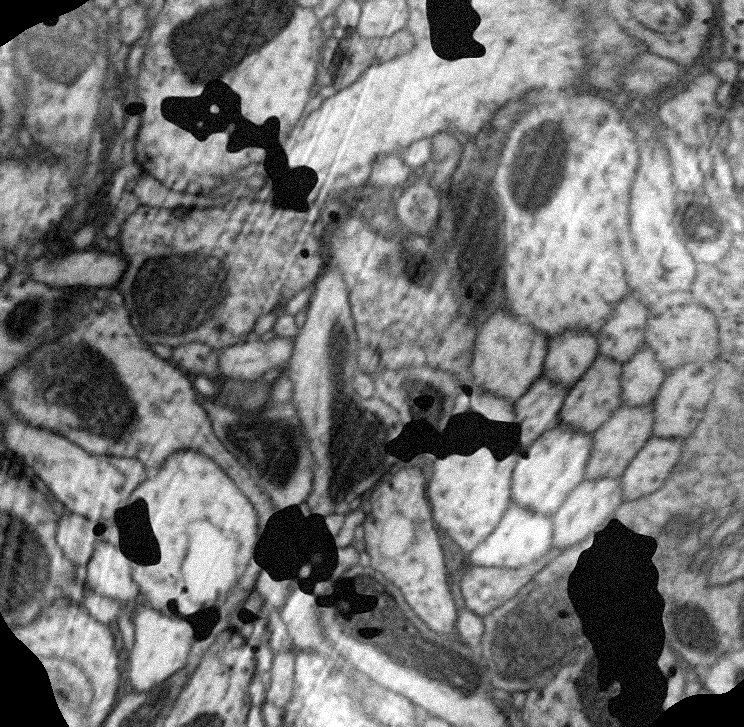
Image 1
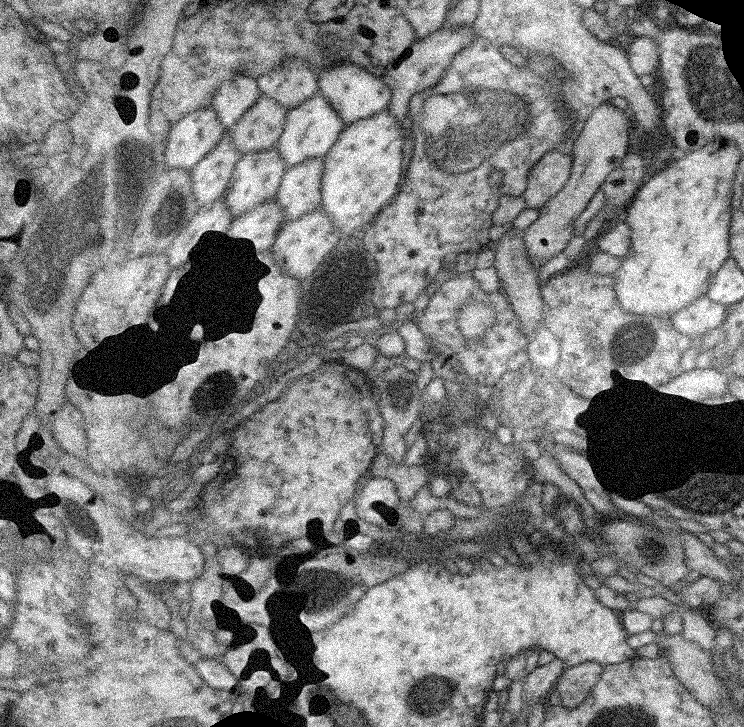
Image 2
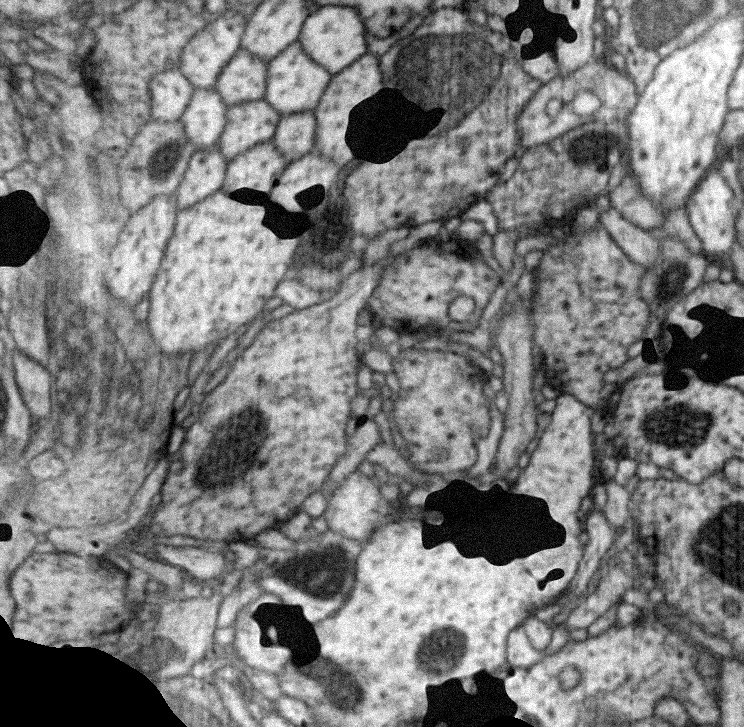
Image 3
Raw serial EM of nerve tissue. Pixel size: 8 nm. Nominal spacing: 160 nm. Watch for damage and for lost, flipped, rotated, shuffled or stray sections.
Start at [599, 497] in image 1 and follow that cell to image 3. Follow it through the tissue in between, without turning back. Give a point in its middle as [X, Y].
[277, 26]

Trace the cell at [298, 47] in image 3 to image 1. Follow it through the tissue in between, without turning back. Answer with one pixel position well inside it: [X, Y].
[546, 468]

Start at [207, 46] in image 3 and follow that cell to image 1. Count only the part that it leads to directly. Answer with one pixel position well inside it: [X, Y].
[654, 460]

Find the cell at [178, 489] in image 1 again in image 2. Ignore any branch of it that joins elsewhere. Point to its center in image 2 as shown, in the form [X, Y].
[681, 223]

